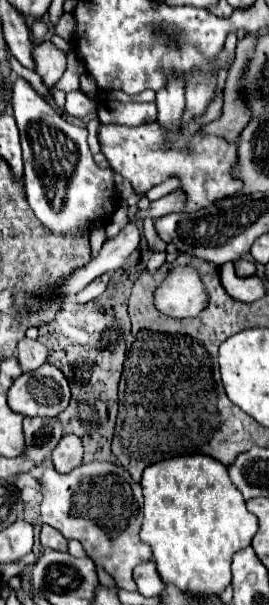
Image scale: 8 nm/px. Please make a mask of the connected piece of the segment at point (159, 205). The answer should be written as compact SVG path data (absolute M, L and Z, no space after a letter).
M176 188L176 190L170 192L168 196L152 202L148 210L140 210L140 212L136 214L136 220L142 220L142 218L146 218L146 216L150 216L150 218L156 220L156 218L162 218L164 214L180 212L180 210L186 208L186 202L188 202L188 200L186 200L186 192L184 192L182 188Z

